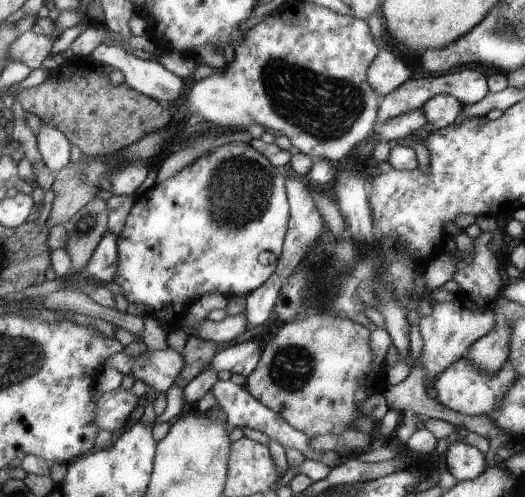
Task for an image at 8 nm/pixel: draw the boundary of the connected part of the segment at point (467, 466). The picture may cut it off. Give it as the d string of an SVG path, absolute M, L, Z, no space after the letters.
M466 440L451 442L446 450L445 468L458 481L473 479L485 471L489 455L484 455Z

